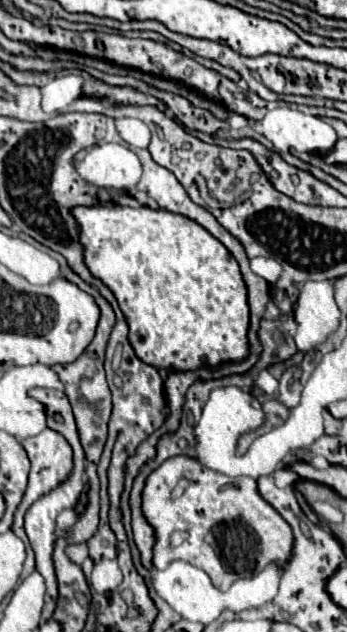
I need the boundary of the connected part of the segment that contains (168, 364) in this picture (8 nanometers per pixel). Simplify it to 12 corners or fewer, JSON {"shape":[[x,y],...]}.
{"shape":[[74,206],[136,356],[248,354],[234,256],[194,220]]}

